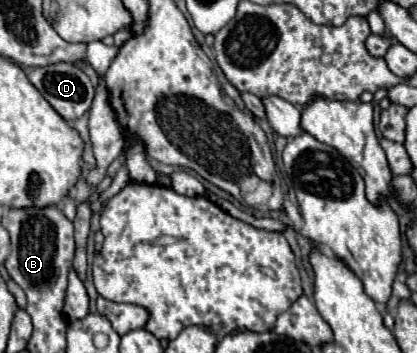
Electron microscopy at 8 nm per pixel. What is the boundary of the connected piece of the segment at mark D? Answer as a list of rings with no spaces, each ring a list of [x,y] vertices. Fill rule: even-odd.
[[[60,62],[34,68],[28,78],[46,102],[68,122],[78,120],[92,106],[94,86],[84,70],[74,64]]]

